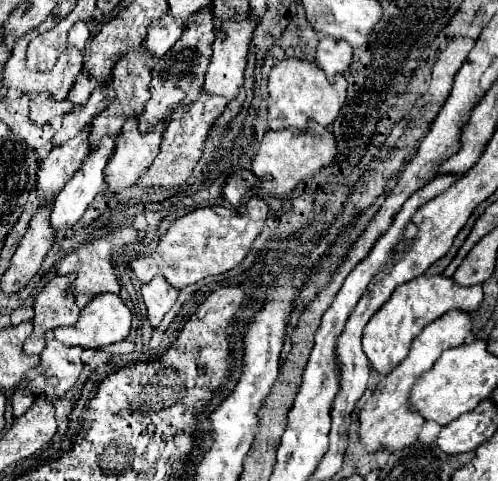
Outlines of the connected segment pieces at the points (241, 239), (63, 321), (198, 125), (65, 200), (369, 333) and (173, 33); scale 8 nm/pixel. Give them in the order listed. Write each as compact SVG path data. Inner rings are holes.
M258 201L250 203L250 215L242 209L226 207L202 207L180 219L176 219L166 235L160 239L154 253L148 257L132 259L130 267L142 285L142 299L148 307L148 319L152 327L158 327L162 317L174 307L178 289L184 289L204 277L218 275L234 269L248 255L254 239L262 233L262 227L268 219L268 205ZM162 275L162 277L156 277ZM166 277L166 279L164 279ZM176 287L176 289L172 289Z
M74 275L66 277L54 277L36 297L34 303L34 331L24 341L24 351L28 355L38 355L44 351L44 335L46 331L52 331L56 327L66 327L76 323L80 309L74 301L74 295L70 291L70 285L74 281Z
M206 91L190 107L174 109L172 119L162 135L160 153L152 163L152 186L175 186L187 181L204 153L208 131L212 129L214 121L224 113L224 109L226 109L226 101L222 97L210 97Z
M104 137L98 145L96 151L92 151L82 167L78 169L78 173L64 185L64 189L58 193L58 197L54 199L54 207L52 207L52 213L50 213L50 227L58 233L58 235L64 235L64 229L66 227L74 227L76 221L84 215L84 211L88 209L88 205L94 201L94 197L102 191L102 185L104 185L104 167L108 163L108 159L112 157L114 153L114 139L112 137Z
M420 275L404 285L400 285L392 297L372 315L364 329L362 337L362 349L372 365L382 377L386 377L410 351L410 343L414 337L422 331L426 323L432 319L444 315L450 309L464 309L464 311L476 311L482 303L482 285L472 287L460 287L450 277L444 275Z
M164 15L160 21L154 21L148 29L148 37L144 41L144 47L154 57L164 57L166 51L172 49L172 45L180 39L184 31L184 19L174 19L172 15Z

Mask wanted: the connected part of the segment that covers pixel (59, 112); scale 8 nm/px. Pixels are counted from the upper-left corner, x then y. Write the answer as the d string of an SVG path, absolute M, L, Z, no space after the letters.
M42 93L30 101L30 121L34 125L46 125L54 117L64 117L68 111L72 111L72 103L68 99L54 103Z

